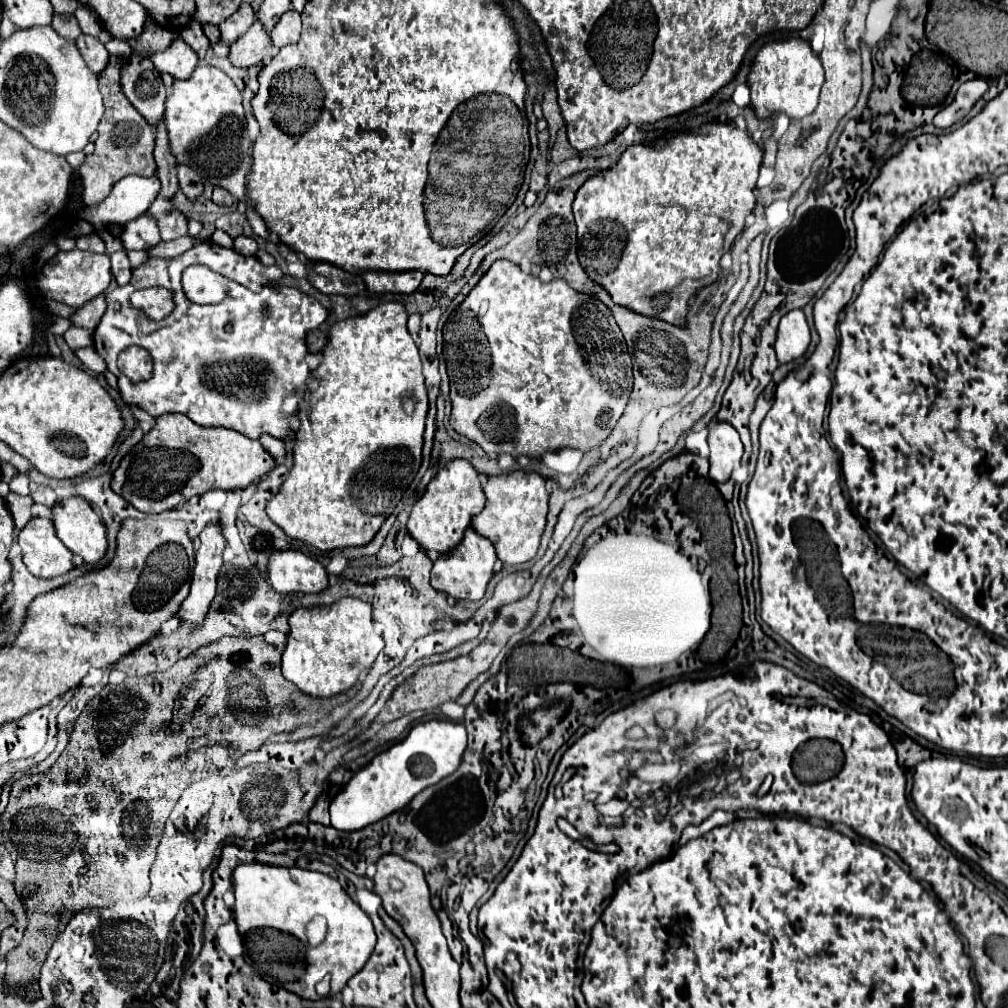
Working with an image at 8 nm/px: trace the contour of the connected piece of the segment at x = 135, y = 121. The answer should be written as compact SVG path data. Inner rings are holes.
M111 56L107 68L99 74L99 90L103 94L105 104L105 116L99 122L99 138L95 140L95 152L85 158L83 166L79 168L81 180L83 180L83 202L87 206L101 202L109 196L113 184L121 180L123 176L137 174L137 176L153 176L155 174L155 158L153 158L153 126L135 110L135 106L127 100L127 96L121 90L119 84L119 72L121 72L121 58Z

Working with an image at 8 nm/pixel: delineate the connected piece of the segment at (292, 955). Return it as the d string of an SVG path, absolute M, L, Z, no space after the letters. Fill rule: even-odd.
M241 864L233 872L233 878L233 914L239 934L245 938L247 960L267 982L301 998L317 1000L315 984L325 974L331 974L331 994L337 994L369 960L375 948L373 924L335 878L321 872L267 864ZM317 914L327 918L329 928L325 940L317 948L311 948L307 944L305 924Z

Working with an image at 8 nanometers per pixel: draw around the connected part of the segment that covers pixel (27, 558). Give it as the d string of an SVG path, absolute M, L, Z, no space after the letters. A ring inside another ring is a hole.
M33 518L19 532L23 562L33 576L55 578L73 568L73 552L57 538L49 518Z

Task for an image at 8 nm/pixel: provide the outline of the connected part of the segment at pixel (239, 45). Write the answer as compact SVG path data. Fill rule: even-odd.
M253 22L253 26L239 38L235 40L229 48L229 58L233 62L233 66L239 68L249 68L259 64L265 56L271 54L271 36L265 32L265 28L261 26L261 22Z

